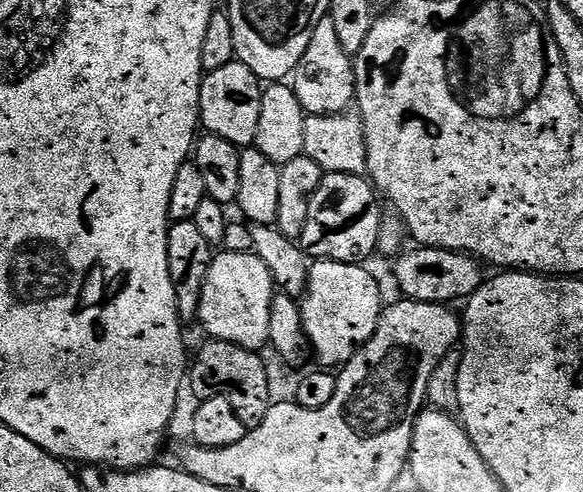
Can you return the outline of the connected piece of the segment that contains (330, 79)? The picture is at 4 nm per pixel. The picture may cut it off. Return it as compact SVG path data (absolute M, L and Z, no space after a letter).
M326 16L319 20L319 28L315 28L311 36L311 44L307 44L307 52L293 69L291 85L299 104L306 115L344 114L354 105L357 96L354 59L339 44L339 36L335 32L335 20Z

